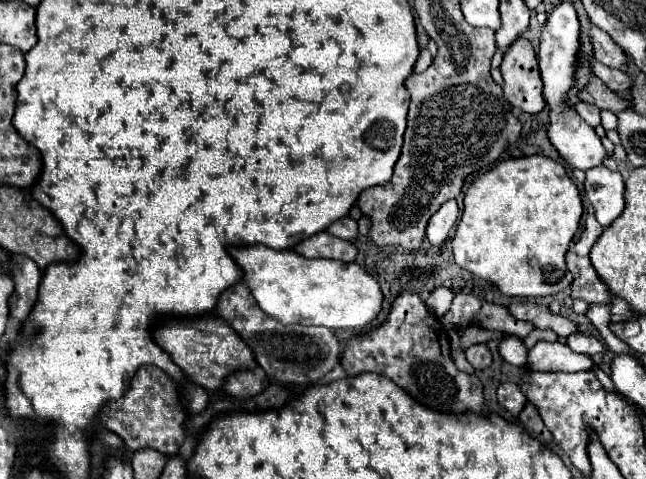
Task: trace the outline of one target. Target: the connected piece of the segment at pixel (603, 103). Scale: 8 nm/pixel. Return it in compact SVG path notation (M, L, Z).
M591 75L589 83L579 91L579 97L581 97L581 101L587 101L599 109L609 109L613 113L617 113L617 111L621 111L621 107L625 107L625 99L621 99L611 89L607 89L595 75Z

